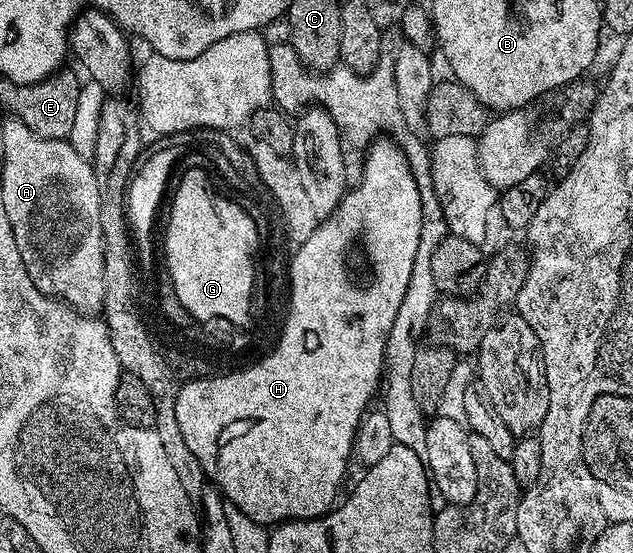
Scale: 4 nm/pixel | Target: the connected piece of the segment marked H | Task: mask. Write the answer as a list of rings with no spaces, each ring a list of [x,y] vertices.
[[[379,138],[373,141],[365,152],[366,161],[362,164],[362,177],[359,178],[358,185],[355,188],[353,185],[342,197],[342,201],[331,210],[329,216],[318,223],[316,230],[312,230],[312,238],[308,238],[308,242],[293,249],[294,254],[290,262],[294,266],[295,305],[294,316],[288,321],[285,342],[262,364],[262,368],[248,370],[246,376],[230,376],[222,379],[222,384],[194,384],[188,391],[182,392],[182,396],[186,398],[182,402],[182,434],[188,450],[196,454],[196,462],[200,462],[207,481],[217,488],[235,509],[263,526],[277,526],[287,520],[317,520],[319,516],[326,515],[335,507],[339,499],[338,487],[346,476],[346,467],[352,464],[354,435],[358,433],[358,423],[371,407],[370,398],[373,394],[375,397],[379,391],[380,381],[384,376],[386,339],[400,308],[400,302],[404,300],[404,294],[408,290],[414,263],[420,259],[418,247],[422,244],[422,224],[424,225],[420,190],[416,190],[416,178],[412,178],[412,170],[400,146],[389,138]]]

